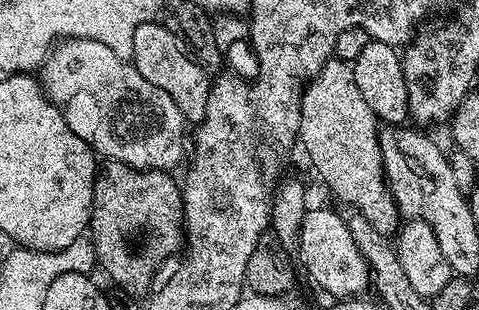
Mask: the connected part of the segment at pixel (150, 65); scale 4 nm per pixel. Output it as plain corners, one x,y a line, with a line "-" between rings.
157,20
145,21
143,25
136,27
132,64
140,71
140,75
144,75
144,79
153,81
180,110
188,111
197,105
197,110
202,111
208,103
211,78
187,53
179,40

